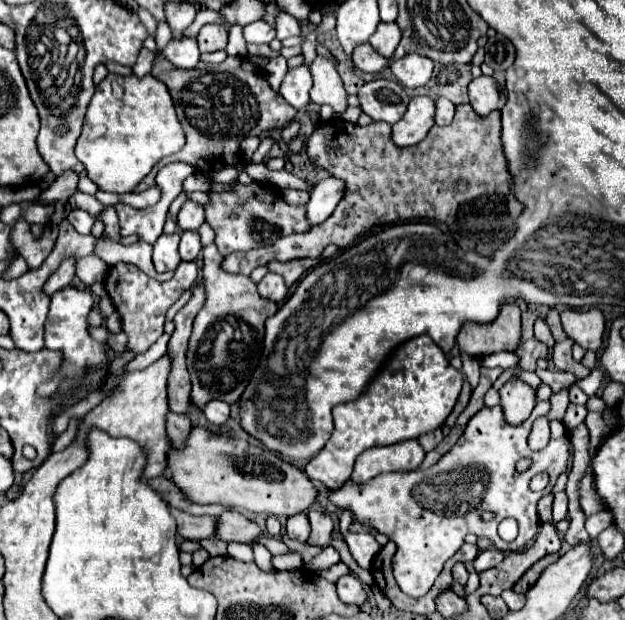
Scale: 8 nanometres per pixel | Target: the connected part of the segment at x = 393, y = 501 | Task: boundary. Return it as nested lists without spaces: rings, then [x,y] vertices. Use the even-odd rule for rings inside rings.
[[[538,401],[528,421],[514,427],[506,423],[500,405],[482,407],[468,421],[456,445],[430,469],[384,473],[366,485],[354,485],[348,481],[342,489],[330,491],[330,501],[342,509],[350,507],[362,525],[374,527],[378,533],[388,535],[390,541],[396,543],[398,551],[392,559],[392,567],[398,587],[410,597],[422,597],[440,575],[442,565],[460,549],[468,533],[492,539],[494,547],[500,551],[520,551],[534,539],[541,524],[536,503],[542,495],[552,491],[558,475],[568,469],[570,457],[568,429],[556,419],[550,421],[548,445],[542,451],[532,451],[528,447],[528,435],[534,419],[548,415],[548,411],[550,401]],[[524,457],[534,463],[526,473],[516,473],[516,463]],[[540,471],[550,475],[550,483],[544,491],[534,493],[528,485]],[[486,509],[496,513],[492,521],[482,521],[482,513]],[[506,517],[516,519],[520,527],[520,533],[512,543],[502,541],[496,531],[498,523]]]

